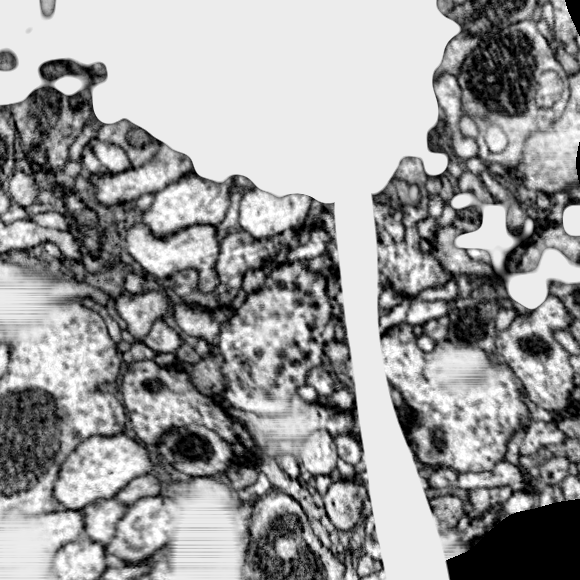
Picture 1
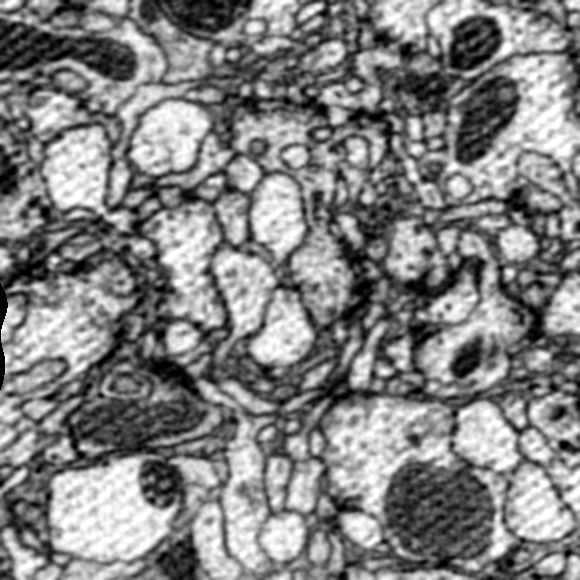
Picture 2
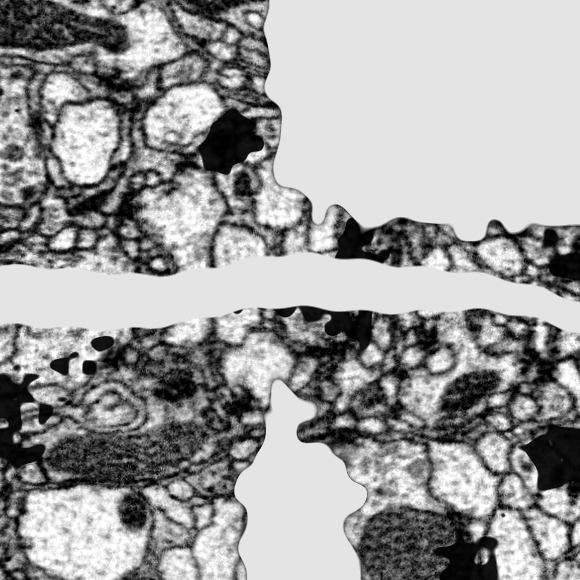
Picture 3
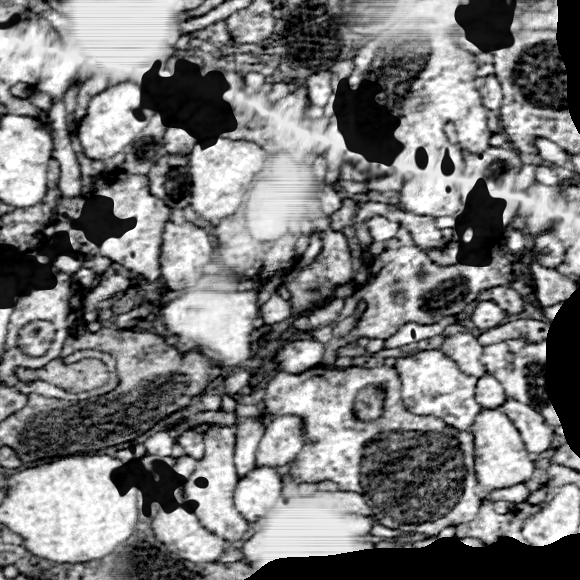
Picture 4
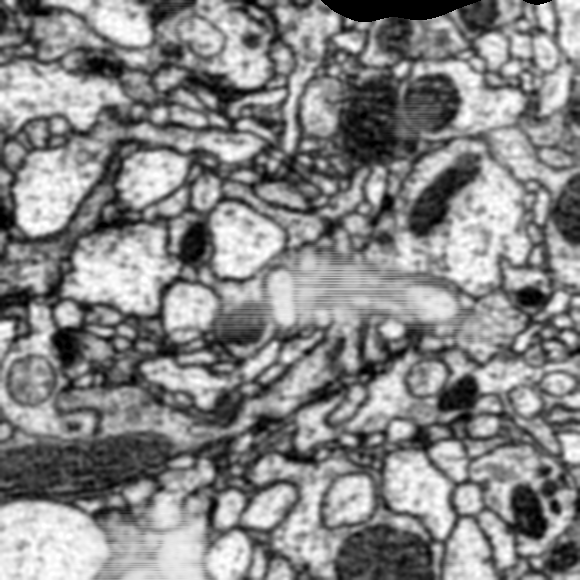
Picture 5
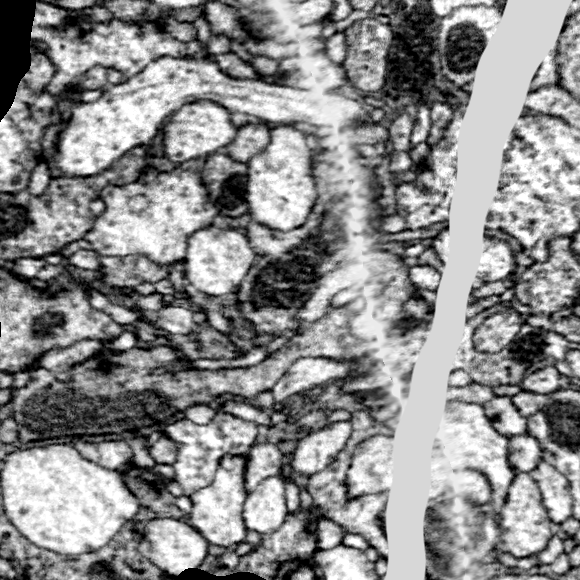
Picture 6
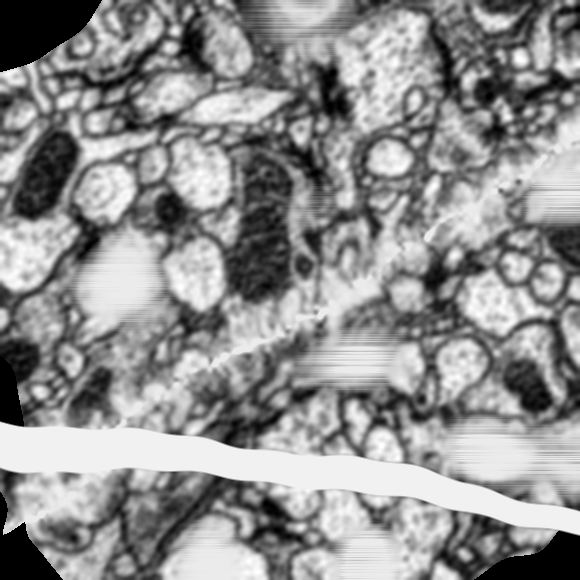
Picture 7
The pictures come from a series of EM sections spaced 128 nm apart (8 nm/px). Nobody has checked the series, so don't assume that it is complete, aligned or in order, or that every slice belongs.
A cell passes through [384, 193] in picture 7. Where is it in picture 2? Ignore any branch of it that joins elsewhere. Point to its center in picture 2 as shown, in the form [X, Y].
[448, 238]

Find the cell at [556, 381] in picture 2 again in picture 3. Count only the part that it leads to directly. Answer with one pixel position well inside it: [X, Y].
[555, 402]

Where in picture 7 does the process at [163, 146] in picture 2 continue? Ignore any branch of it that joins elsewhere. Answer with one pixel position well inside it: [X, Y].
[106, 192]

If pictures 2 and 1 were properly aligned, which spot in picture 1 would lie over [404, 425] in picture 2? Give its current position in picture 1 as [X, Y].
[99, 383]

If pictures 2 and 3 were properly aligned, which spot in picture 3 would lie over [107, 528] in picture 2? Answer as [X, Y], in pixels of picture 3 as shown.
[81, 551]

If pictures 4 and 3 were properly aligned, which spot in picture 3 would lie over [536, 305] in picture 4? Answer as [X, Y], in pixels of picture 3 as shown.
[572, 407]

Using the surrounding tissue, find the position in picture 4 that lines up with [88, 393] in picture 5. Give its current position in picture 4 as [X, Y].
[94, 343]

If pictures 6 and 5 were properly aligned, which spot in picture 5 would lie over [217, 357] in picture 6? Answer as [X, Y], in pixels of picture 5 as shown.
[182, 400]

